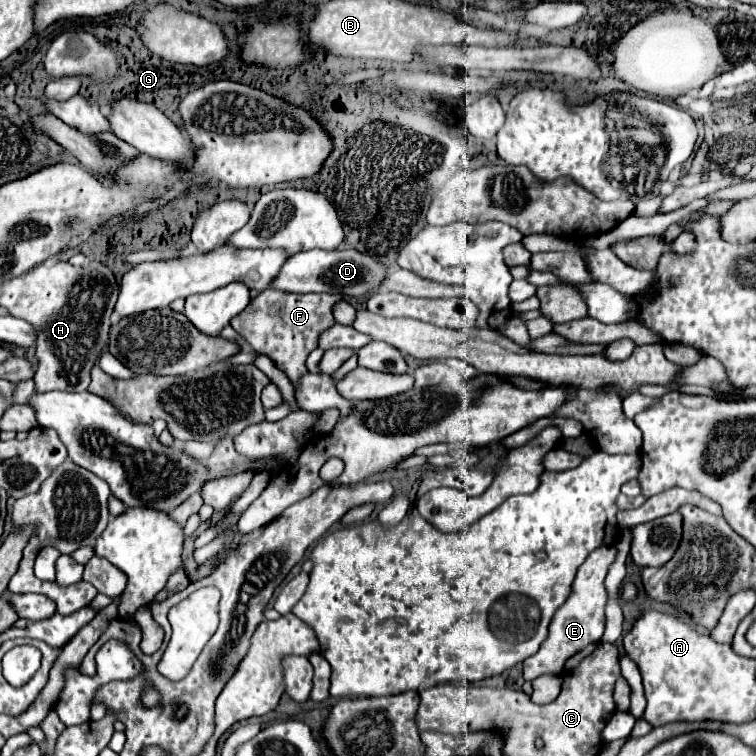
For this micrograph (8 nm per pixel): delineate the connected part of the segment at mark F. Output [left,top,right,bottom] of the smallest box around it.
[231,289,341,383]

